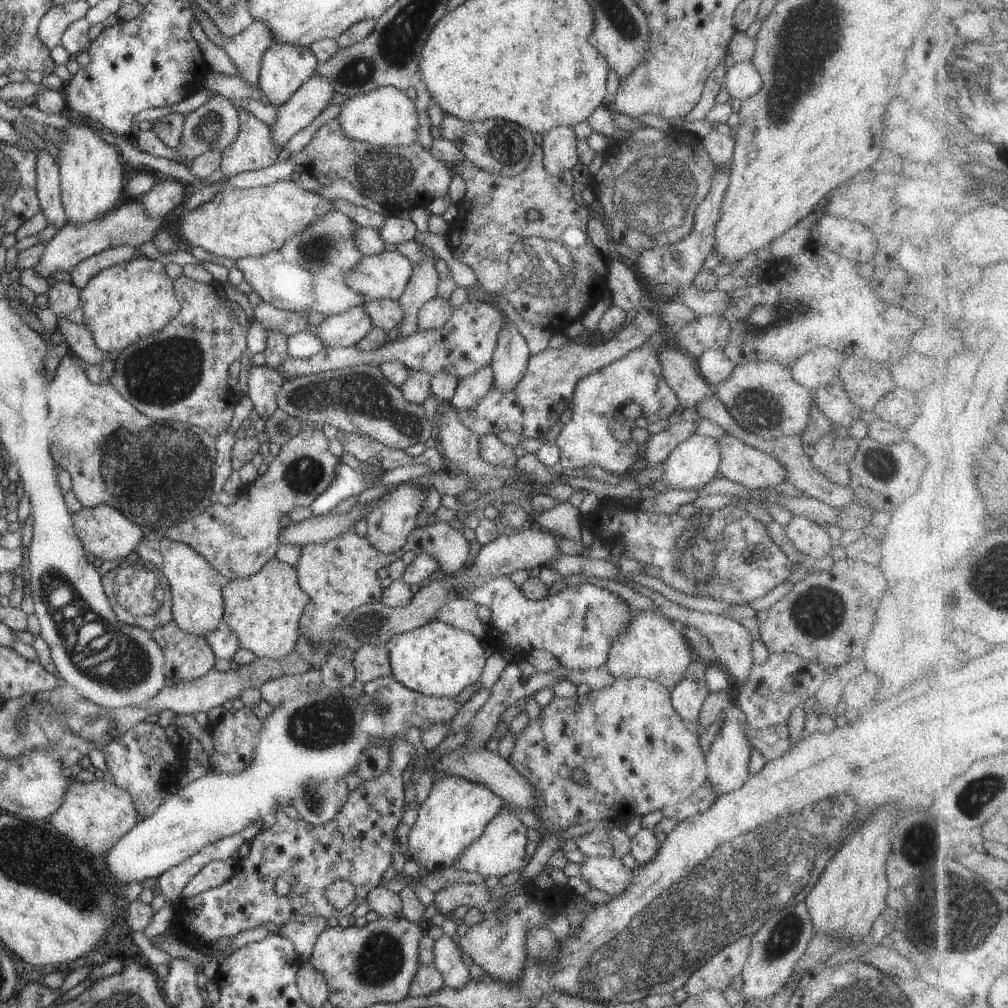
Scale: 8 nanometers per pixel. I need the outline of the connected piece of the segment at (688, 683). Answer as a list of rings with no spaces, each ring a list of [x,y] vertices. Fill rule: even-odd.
[[[686,677],[674,688],[670,689],[671,704],[677,716],[688,724],[693,724],[698,718],[704,701],[711,693],[708,684],[702,680],[696,681]]]

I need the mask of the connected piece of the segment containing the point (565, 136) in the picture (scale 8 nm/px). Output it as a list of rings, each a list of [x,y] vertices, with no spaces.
[[[560,126],[545,132],[543,143],[543,166],[552,177],[562,178],[563,174],[579,164],[577,145],[579,139],[572,127]]]

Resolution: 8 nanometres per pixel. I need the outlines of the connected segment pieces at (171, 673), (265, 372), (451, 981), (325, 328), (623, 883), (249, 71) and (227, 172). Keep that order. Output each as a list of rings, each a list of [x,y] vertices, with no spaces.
[[[174,620],[156,628],[152,637],[163,653],[164,675],[174,683],[197,680],[214,669],[216,658],[206,638],[183,632]]]
[[[253,366],[248,370],[248,398],[252,401],[262,423],[277,409],[277,395],[279,388],[286,379],[276,369]]]
[[[447,935],[435,942],[435,958],[433,966],[443,977],[445,987],[450,989],[465,988],[471,982],[469,967],[464,964],[458,944]]]
[[[361,305],[340,315],[326,317],[316,335],[324,347],[352,347],[372,328],[370,318]]]
[[[590,856],[580,865],[580,875],[592,889],[605,891],[611,897],[627,892],[633,882],[633,870],[629,870],[620,859]]]
[[[254,19],[244,31],[227,38],[225,52],[239,69],[239,76],[250,85],[257,86],[262,54],[274,42],[272,30],[267,23]]]
[[[242,108],[238,115],[238,137],[221,153],[222,179],[271,167],[285,154],[285,148],[271,140],[270,126]]]

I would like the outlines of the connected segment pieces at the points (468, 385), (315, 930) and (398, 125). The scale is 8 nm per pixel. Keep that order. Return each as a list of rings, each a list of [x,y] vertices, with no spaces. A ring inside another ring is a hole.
[[[485,365],[479,372],[460,380],[454,397],[449,401],[456,410],[471,410],[493,388],[493,371]]]
[[[304,916],[279,928],[279,935],[290,940],[297,954],[304,961],[309,961],[318,936],[328,927],[323,917]]]
[[[385,85],[369,92],[346,97],[340,106],[341,132],[348,139],[364,141],[376,148],[382,146],[407,146],[417,142],[417,113],[414,100],[410,100],[406,91]]]

